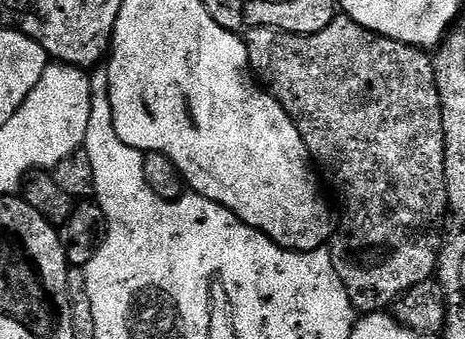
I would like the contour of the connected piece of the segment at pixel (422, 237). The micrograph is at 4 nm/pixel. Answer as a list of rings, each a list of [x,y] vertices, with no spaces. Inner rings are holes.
[[[335,16],[332,24],[328,24],[328,28],[324,28],[324,32],[316,32],[315,34],[285,34],[283,30],[273,30],[272,28],[250,28],[245,31],[244,41],[246,43],[246,51],[250,57],[250,69],[257,81],[264,87],[266,93],[271,94],[276,101],[284,108],[284,112],[288,112],[288,116],[296,124],[296,128],[300,132],[300,136],[304,140],[304,144],[308,148],[311,159],[316,163],[317,169],[324,175],[328,181],[334,185],[334,190],[338,193],[338,198],[342,201],[342,218],[337,223],[336,229],[328,243],[328,249],[332,256],[332,264],[336,268],[336,276],[340,276],[340,280],[344,284],[344,288],[348,292],[348,296],[352,300],[355,311],[359,315],[376,314],[385,311],[387,307],[395,302],[404,292],[408,292],[408,288],[416,288],[416,284],[431,281],[435,277],[438,268],[438,253],[444,241],[443,226],[444,219],[447,217],[446,212],[446,185],[444,184],[444,124],[440,116],[440,92],[436,92],[436,76],[434,75],[434,64],[431,55],[425,49],[417,46],[409,46],[403,42],[397,42],[391,38],[380,36],[376,32],[372,32],[368,28],[364,28],[360,24],[356,24],[356,20],[345,16]]]

